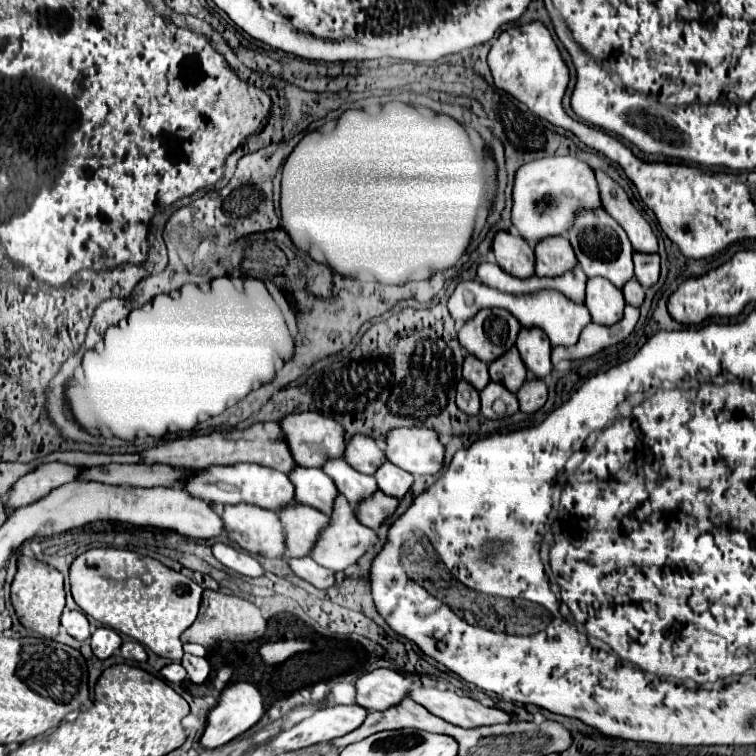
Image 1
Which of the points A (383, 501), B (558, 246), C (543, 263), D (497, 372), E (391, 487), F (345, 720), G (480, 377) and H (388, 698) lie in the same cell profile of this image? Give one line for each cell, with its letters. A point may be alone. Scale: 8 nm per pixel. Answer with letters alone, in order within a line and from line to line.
A
B C
D
E
F
G
H

